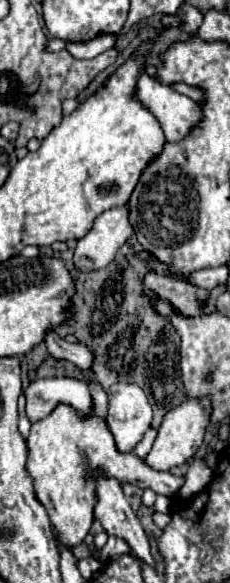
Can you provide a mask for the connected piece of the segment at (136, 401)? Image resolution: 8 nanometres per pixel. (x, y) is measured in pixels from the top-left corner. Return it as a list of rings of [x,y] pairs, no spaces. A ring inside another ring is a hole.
[[[112,384],[108,388],[106,422],[116,438],[118,452],[132,452],[152,422],[152,408],[136,384]]]

